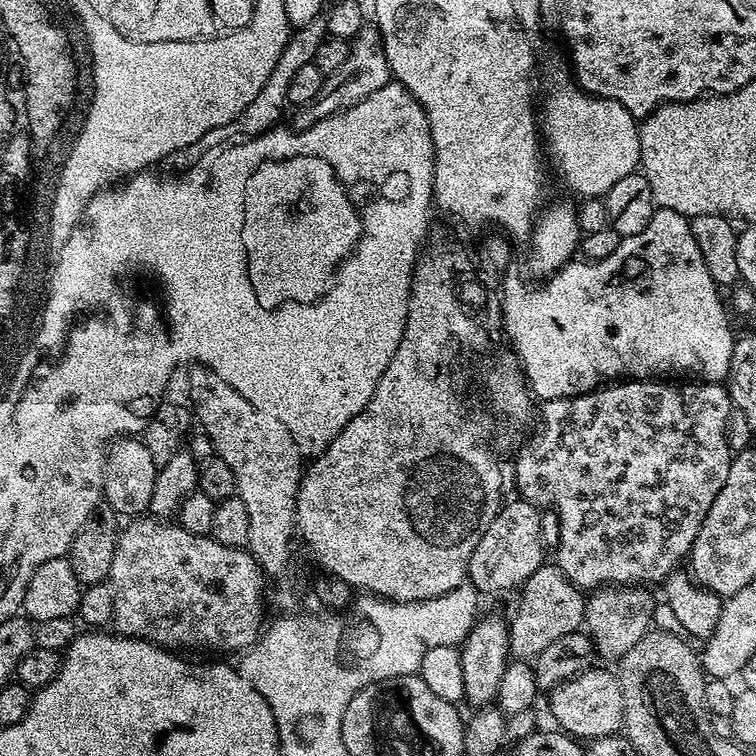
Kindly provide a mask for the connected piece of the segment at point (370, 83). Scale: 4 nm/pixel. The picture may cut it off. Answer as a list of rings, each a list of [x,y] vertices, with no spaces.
[[[365,26],[351,41],[346,62],[342,62],[342,66],[338,66],[338,70],[334,70],[334,74],[324,77],[320,93],[313,98],[311,103],[303,105],[297,111],[300,113],[297,114],[295,123],[300,128],[309,128],[311,124],[322,118],[332,116],[335,112],[344,112],[350,106],[362,102],[362,98],[374,94],[374,90],[382,90],[382,86],[389,83],[388,62],[384,57],[379,31],[375,27]]]

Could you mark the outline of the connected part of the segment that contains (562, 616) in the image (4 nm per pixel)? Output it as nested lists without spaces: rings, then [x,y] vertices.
[[[545,562],[540,565],[538,570],[534,570],[534,574],[530,574],[530,578],[522,585],[519,589],[518,595],[520,595],[520,601],[516,604],[516,613],[513,616],[510,616],[510,623],[508,625],[508,646],[511,652],[511,655],[516,658],[535,658],[539,652],[546,650],[546,646],[550,646],[550,642],[554,642],[557,638],[562,638],[566,634],[577,631],[584,623],[584,602],[586,599],[585,593],[581,589],[576,588],[569,582],[566,578],[566,574],[562,569],[559,568],[555,563]]]

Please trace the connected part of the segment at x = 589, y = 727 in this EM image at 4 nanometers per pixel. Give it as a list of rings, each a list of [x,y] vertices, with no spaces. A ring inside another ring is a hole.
[[[593,666],[574,678],[551,689],[548,708],[556,719],[555,727],[561,732],[591,742],[600,736],[615,736],[624,727],[622,710],[622,686],[615,671]],[[585,736],[585,737],[584,737]]]

